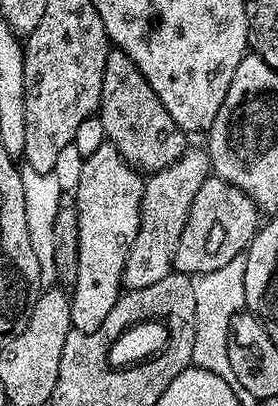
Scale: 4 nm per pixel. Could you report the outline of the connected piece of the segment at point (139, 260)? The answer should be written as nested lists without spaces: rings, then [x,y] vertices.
[[[186,149],[175,164],[145,178],[145,191],[141,197],[141,215],[139,216],[139,232],[127,252],[127,264],[123,268],[121,281],[125,290],[138,290],[163,280],[163,276],[174,273],[173,261],[175,248],[179,248],[179,236],[183,236],[183,228],[187,224],[187,216],[191,212],[191,204],[199,188],[211,177],[209,151]]]

